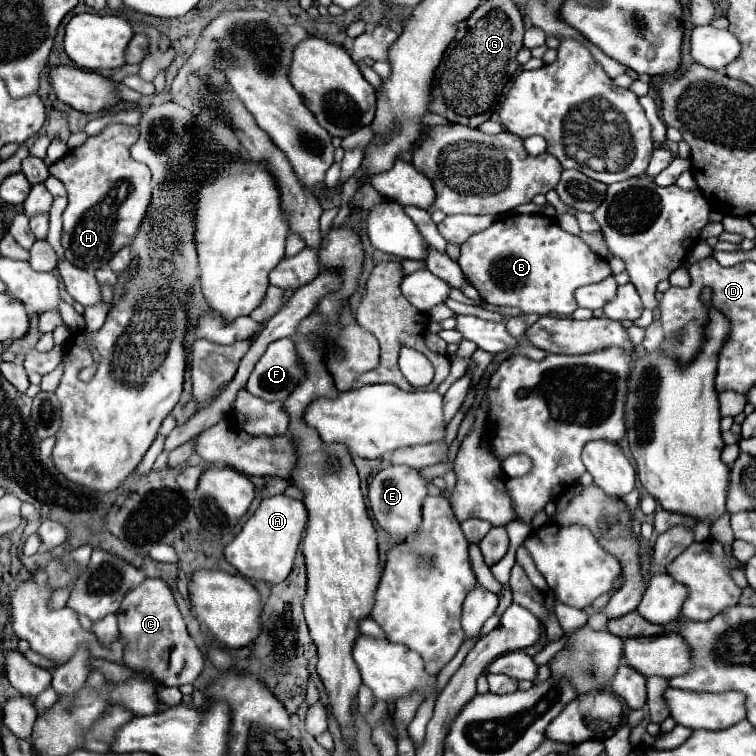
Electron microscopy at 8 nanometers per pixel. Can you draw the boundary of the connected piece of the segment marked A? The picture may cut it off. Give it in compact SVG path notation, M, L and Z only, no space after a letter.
M285 494L265 498L255 510L255 514L249 516L249 520L243 524L241 532L233 538L233 542L227 544L223 554L227 562L235 566L241 576L279 584L289 576L293 568L293 560L297 554L305 524L307 524L307 508L301 500L289 498Z

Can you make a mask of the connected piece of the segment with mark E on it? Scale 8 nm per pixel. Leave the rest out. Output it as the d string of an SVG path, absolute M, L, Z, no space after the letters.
M391 464L383 468L369 484L369 506L373 510L373 518L379 526L395 538L395 542L403 542L409 534L417 532L421 526L421 504L427 496L429 480L421 474L421 470L405 466L405 464Z

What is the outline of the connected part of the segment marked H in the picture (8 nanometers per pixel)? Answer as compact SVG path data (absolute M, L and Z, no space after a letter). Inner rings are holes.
M109 124L97 136L57 160L49 172L59 178L67 190L67 208L63 212L61 244L65 258L89 272L105 268L109 258L133 242L151 198L151 172L143 162L131 158L129 150L137 142L137 126Z

